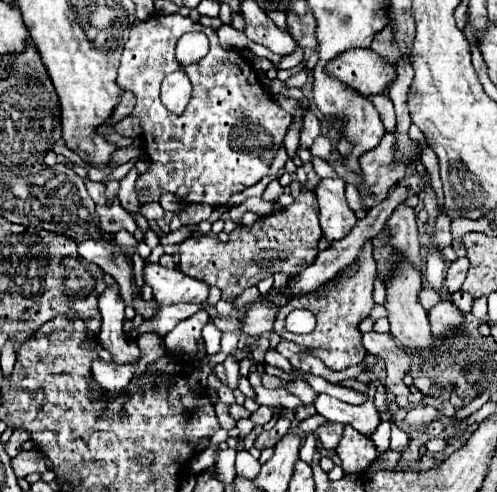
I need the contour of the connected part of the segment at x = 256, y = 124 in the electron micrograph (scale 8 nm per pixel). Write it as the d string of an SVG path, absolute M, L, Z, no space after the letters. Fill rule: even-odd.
M154 15L148 21L136 21L136 25L132 25L130 39L124 47L122 63L118 67L118 85L124 91L132 91L138 99L132 115L140 117L142 121L146 153L150 157L150 167L146 173L138 177L136 185L140 205L158 203L160 195L172 193L180 197L184 203L208 203L210 207L220 207L234 193L240 193L246 187L256 185L262 177L268 175L276 151L282 147L286 129L292 123L292 115L280 109L280 105L276 105L266 95L266 91L258 83L254 69L248 61L242 59L242 55L236 49L222 49L218 43L218 35L212 27L204 27L200 23L194 23L190 17L182 15ZM188 31L204 31L210 39L210 51L200 61L188 67L180 67L176 63L174 49L178 39ZM176 69L182 69L192 81L192 99L182 115L170 113L160 103L160 83L168 73Z

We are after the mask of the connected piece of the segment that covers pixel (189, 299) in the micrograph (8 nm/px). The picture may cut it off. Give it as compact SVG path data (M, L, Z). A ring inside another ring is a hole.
M150 263L144 267L144 281L154 289L154 299L160 305L202 305L208 299L208 285L200 279L186 277L180 269L166 269L158 263Z

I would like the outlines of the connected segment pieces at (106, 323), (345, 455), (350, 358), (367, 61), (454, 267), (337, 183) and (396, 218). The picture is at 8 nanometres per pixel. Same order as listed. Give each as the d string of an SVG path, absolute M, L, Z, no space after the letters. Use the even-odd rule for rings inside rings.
M118 285L108 287L100 299L100 313L102 313L102 329L98 333L98 343L110 351L114 365L138 363L142 353L134 341L128 341L122 329L124 323L124 301L120 297Z
M346 427L336 453L346 473L364 473L368 465L378 457L372 439L356 433L352 427Z
M366 243L364 249L360 251L358 255L360 259L360 269L356 275L352 277L344 277L344 281L338 285L338 283L332 283L318 291L318 295L314 297L294 297L288 305L284 305L280 311L278 311L278 317L276 317L276 333L286 339L286 341L292 341L308 351L312 351L314 357L318 357L328 369L332 371L342 371L350 365L356 365L360 363L364 357L366 357L366 349L362 345L362 333L358 329L360 321L366 319L374 307L374 299L372 299L372 291L374 291L374 279L376 279L376 261L372 257L372 243ZM292 309L308 309L314 313L316 317L316 329L308 335L294 335L294 333L288 333L286 327L284 327L284 319L286 315L292 311Z
M350 49L328 63L328 73L354 87L364 97L380 95L394 81L394 65L378 59L370 49Z
M458 257L456 261L448 263L448 269L446 269L446 287L450 293L456 293L460 291L464 279L466 279L466 273L468 273L468 259L466 257Z
M340 177L322 179L316 189L316 199L320 205L320 227L324 237L332 243L340 241L358 221L346 203L344 181Z
M402 203L388 219L386 229L390 229L390 245L394 245L394 249L398 249L398 253L402 253L402 257L406 257L406 261L410 261L410 265L420 271L422 257L414 211Z

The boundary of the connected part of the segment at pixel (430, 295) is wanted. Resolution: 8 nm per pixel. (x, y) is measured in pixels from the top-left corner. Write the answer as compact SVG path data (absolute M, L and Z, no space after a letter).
M423 288L419 293L418 300L426 310L430 310L438 304L438 293L432 288Z

